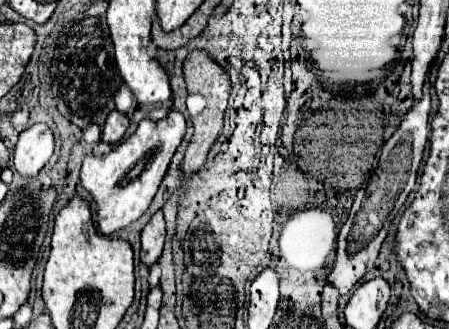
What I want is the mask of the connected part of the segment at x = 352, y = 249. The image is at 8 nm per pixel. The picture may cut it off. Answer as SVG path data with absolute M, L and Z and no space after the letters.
M425 80L423 98L419 102L413 102L413 106L411 106L409 114L403 118L401 126L395 130L395 134L383 146L379 164L373 170L373 174L369 176L367 186L355 194L349 216L337 236L337 256L335 256L333 270L327 276L327 284L331 284L343 298L347 298L351 294L353 286L373 268L379 248L387 236L387 230L389 230L393 218L397 216L397 212L401 210L409 192L415 186L423 150L425 150L425 144L431 134L429 110L431 110L429 80Z

